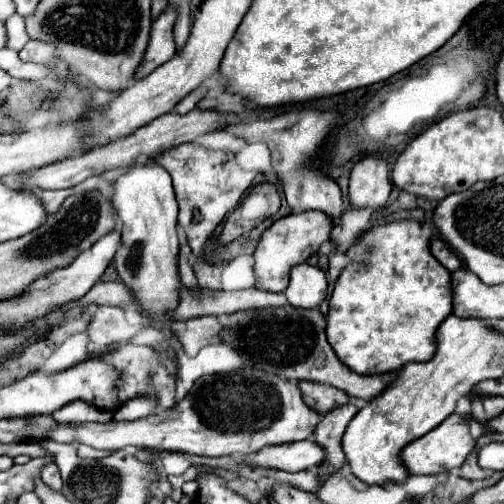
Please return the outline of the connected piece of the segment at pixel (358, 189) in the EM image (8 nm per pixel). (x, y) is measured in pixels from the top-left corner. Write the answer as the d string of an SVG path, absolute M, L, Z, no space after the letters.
M365 154L351 170L349 200L355 208L381 208L391 194L387 160L377 154Z

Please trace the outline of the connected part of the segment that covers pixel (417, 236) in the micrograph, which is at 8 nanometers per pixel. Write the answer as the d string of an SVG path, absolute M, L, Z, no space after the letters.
M393 220L377 224L363 232L357 242L345 252L349 264L335 282L329 314L327 340L339 360L353 372L375 376L383 372L401 370L407 362L427 362L435 354L435 330L453 310L451 272L431 256L429 238L423 234L417 220Z

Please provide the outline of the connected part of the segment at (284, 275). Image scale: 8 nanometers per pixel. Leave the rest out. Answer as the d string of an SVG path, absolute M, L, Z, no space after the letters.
M293 212L285 218L279 218L269 230L263 232L255 258L255 274L257 274L257 288L269 292L283 292L289 284L289 272L293 266L307 262L325 242L331 240L331 220L321 212Z

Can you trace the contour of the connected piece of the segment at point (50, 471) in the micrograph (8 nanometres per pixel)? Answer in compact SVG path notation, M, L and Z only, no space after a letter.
M49 464L43 468L41 472L41 480L49 484L51 490L55 492L61 492L61 486L63 486L63 480L61 480L61 474L59 474L59 468L55 464Z

